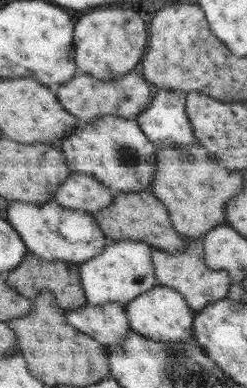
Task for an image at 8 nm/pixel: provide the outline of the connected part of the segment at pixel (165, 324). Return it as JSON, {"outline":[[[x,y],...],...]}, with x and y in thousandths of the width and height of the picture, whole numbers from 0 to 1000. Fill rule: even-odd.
{"outline":[[[636,732],[526,776],[506,799],[526,848],[619,879],[761,884],[789,874],[781,799],[757,786],[745,760],[733,760],[713,745]]]}

